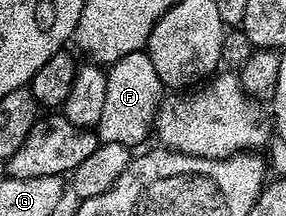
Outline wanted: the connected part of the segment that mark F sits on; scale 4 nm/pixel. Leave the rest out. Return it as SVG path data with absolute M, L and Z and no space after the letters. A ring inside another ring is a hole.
M144 50L126 54L126 58L118 58L118 62L107 69L107 73L106 102L102 106L102 118L98 125L99 143L121 143L128 149L135 149L135 144L140 144L147 136L153 135L156 111L160 109L166 87L159 80L158 73Z

